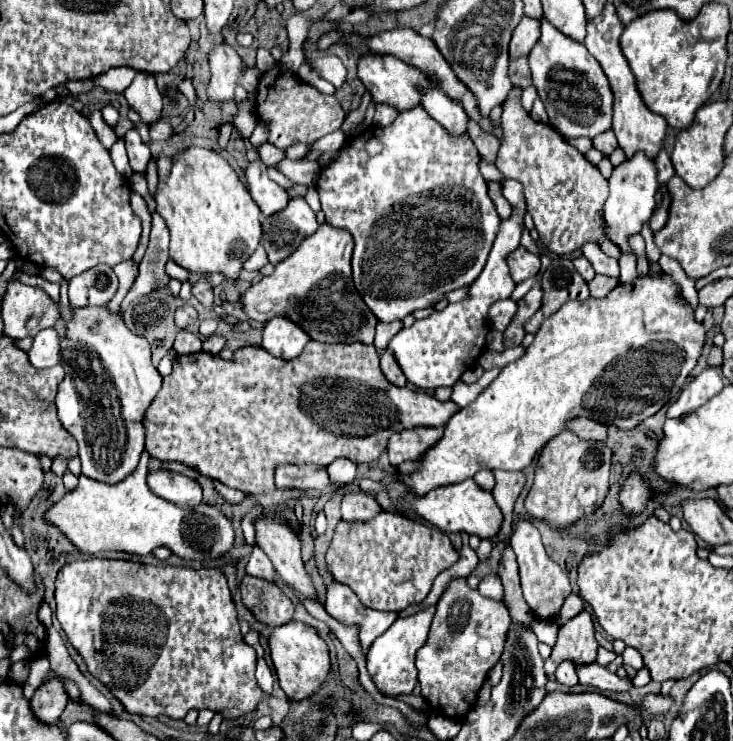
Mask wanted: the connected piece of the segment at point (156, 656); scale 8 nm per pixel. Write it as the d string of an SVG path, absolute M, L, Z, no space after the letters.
M78 559L72 563L66 563L58 577L56 577L56 617L62 625L62 631L66 633L70 645L82 655L88 671L102 681L112 695L124 705L128 713L136 715L148 715L148 717L160 717L166 715L170 719L184 719L190 709L202 711L210 709L214 713L220 713L226 719L238 719L246 713L252 713L258 709L262 703L262 689L256 683L254 671L256 671L256 653L250 645L242 641L240 625L236 619L236 607L226 583L226 577L222 575L220 569L188 569L188 567L150 567L150 565L140 565L134 561L110 561L110 559Z

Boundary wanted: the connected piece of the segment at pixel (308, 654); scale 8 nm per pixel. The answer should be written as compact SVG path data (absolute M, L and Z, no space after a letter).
M288 621L270 631L268 645L270 645L270 657L274 663L280 689L288 695L288 699L300 701L300 699L312 697L330 671L328 645L320 639L318 631L306 623Z

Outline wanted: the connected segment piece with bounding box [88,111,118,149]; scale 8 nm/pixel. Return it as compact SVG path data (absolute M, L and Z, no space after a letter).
M90 111L88 121L90 121L90 125L92 125L92 129L94 129L96 137L98 137L98 139L100 139L100 143L104 145L104 149L110 149L110 147L116 143L116 139L118 139L118 137L116 137L114 129L112 129L112 127L108 127L108 125L104 123L102 113L100 113L100 111Z

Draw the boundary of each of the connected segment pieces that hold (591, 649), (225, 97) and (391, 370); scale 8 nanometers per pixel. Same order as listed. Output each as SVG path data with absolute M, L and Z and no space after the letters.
M582 611L558 631L558 641L552 649L552 655L544 661L546 675L554 675L556 667L562 661L572 661L574 665L594 663L598 643L594 639L594 623L588 611Z
M220 43L210 49L208 63L212 71L212 79L208 85L210 99L216 101L232 101L234 89L240 83L248 91L256 91L256 83L260 79L260 69L246 69L242 71L242 59L238 53L228 45Z
M386 349L386 353L382 355L382 373L384 373L384 377L390 383L394 383L398 387L404 387L406 385L406 377L404 377L404 373L402 373L402 369L400 369L400 365L394 359L394 355L392 355L390 349Z

